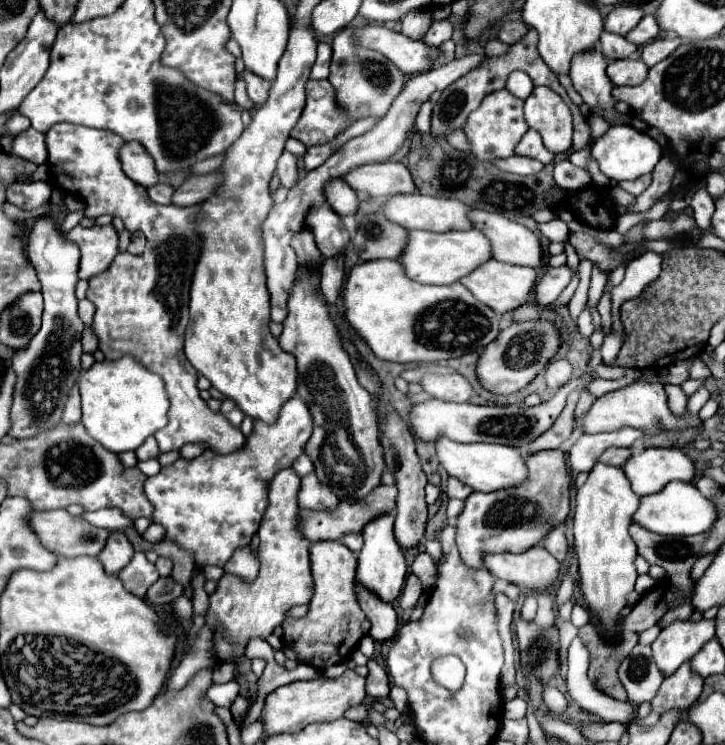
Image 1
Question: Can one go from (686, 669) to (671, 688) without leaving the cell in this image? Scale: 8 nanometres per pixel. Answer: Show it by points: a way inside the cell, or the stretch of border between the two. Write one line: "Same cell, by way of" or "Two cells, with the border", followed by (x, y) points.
Same cell, by way of (679, 682)

